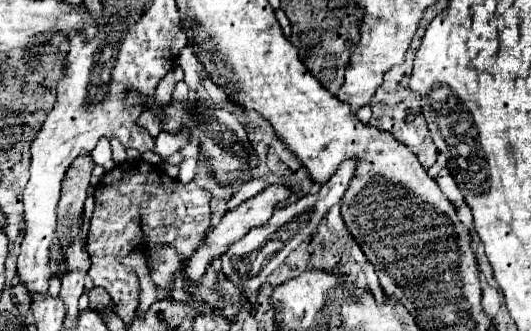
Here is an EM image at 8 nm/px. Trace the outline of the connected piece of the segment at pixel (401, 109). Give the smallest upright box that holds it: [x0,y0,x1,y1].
[369,51,439,169]

